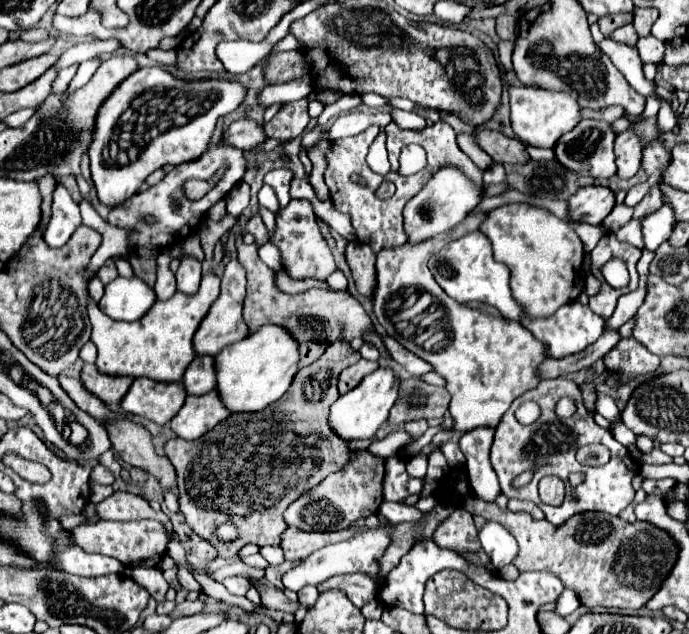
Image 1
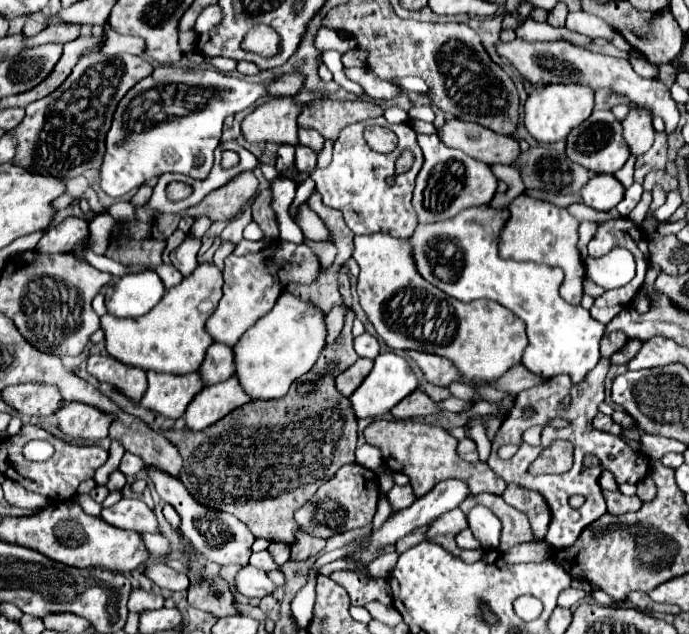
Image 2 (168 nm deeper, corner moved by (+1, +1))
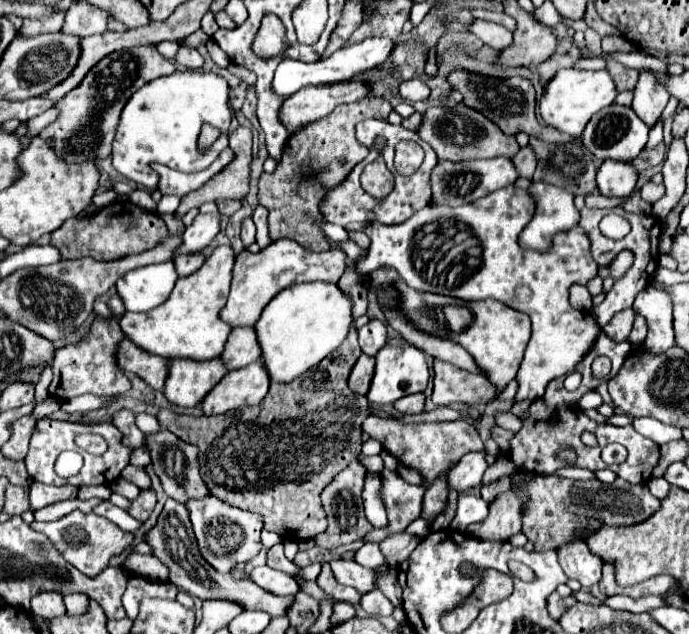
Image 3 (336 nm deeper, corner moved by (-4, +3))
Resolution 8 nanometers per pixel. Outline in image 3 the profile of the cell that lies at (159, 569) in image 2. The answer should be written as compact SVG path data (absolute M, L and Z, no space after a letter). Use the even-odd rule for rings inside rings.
M131 553L125 563L125 569L129 569L129 573L151 579L151 581L167 581L169 579L169 569L153 555L141 555L141 553Z

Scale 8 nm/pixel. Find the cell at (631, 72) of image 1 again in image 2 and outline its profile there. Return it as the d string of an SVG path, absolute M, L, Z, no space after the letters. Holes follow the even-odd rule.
M532 19L526 20L516 31L516 34L526 41L567 39L580 46L587 45L592 41L591 38L571 31L566 27L553 27L547 22L537 22Z

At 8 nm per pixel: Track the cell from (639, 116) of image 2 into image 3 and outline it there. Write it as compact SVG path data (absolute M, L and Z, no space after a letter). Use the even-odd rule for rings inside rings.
M639 73L639 81L635 85L633 109L649 127L655 125L667 101L669 91L659 83L659 79L653 73Z

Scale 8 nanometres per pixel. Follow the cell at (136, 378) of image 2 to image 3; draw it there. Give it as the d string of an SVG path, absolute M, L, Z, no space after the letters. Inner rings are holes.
M125 339L119 345L117 363L123 371L131 371L131 373L139 375L153 389L157 389L157 391L163 389L163 381L167 379L167 365L169 365L169 361L165 357L151 355L145 349L139 349L133 341Z

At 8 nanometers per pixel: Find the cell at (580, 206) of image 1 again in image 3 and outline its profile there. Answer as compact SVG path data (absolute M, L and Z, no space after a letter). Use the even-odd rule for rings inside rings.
M603 161L603 165L597 171L597 187L607 197L629 197L635 191L635 183L637 183L637 169L631 163L623 165L623 161Z

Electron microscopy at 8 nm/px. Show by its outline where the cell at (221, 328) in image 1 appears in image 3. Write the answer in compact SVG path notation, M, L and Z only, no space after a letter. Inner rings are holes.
M277 239L269 247L261 249L259 253L241 251L237 255L235 267L233 267L233 281L231 281L231 293L227 299L227 305L221 309L223 321L227 321L231 327L249 327L255 325L255 321L261 317L261 311L265 305L283 289L301 283L301 281L329 281L337 283L343 275L343 251L339 247L333 247L325 253L315 253L309 249L303 249L291 239Z

